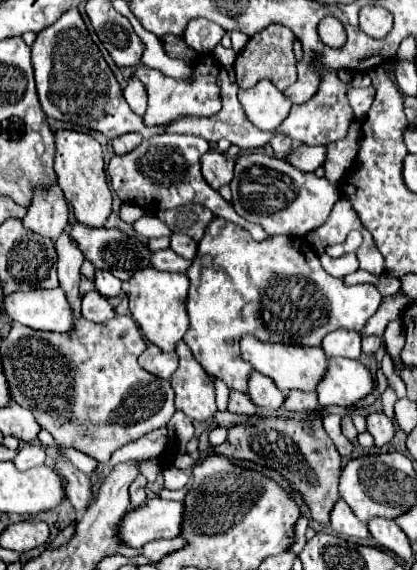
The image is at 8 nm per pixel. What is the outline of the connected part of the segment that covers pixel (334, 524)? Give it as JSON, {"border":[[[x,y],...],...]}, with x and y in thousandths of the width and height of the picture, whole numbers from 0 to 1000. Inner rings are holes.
{"border":[[[811,875],[806,886],[796,889],[791,928],[811,939],[835,939],[835,942],[859,942],[859,946],[887,942],[882,925],[868,914],[854,914],[844,893],[835,893],[835,886],[820,875]]]}

